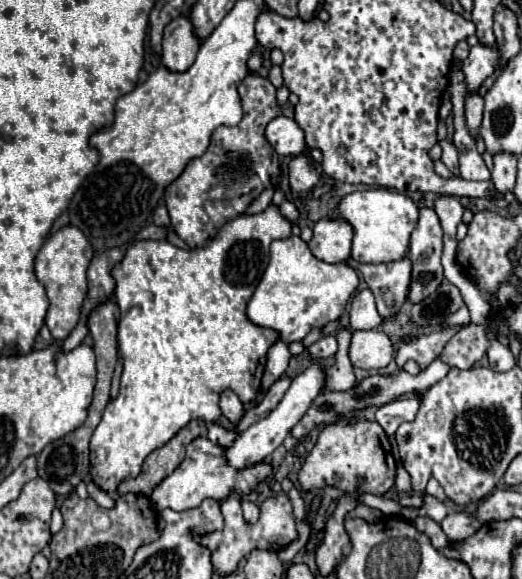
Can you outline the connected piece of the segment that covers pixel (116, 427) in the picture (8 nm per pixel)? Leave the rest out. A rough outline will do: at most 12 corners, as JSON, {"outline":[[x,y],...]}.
{"outline":[[270,204],[204,248],[112,268],[120,392],[90,438],[108,494],[230,388],[258,398],[278,332],[246,304]]}

